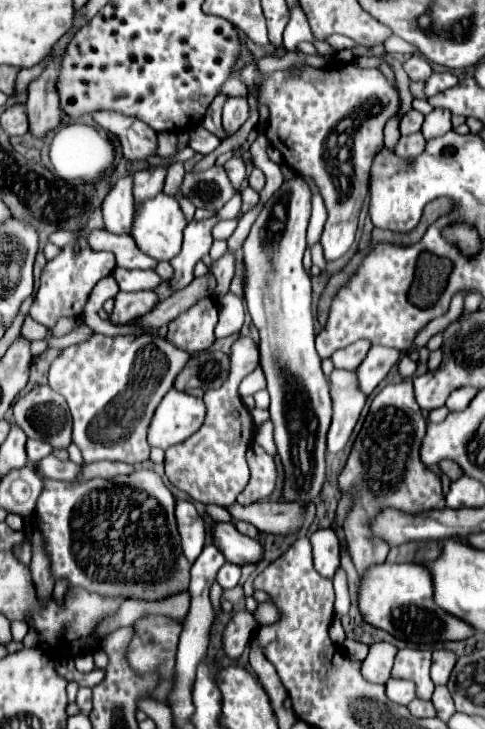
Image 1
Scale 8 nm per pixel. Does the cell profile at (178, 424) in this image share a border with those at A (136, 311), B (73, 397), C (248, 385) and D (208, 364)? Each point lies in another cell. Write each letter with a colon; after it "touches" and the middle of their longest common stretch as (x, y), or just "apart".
A: apart
B: touches (152, 417)
C: apart
D: touches (178, 389)

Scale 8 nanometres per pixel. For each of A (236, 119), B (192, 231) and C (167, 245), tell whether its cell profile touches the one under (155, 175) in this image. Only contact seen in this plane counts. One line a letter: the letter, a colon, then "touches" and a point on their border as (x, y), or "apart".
A: apart
B: apart
C: touches (149, 197)

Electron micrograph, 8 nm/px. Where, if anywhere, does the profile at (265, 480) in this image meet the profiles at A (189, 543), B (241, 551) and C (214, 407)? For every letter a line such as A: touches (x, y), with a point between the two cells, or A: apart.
A: apart
B: apart
C: touches (248, 468)

